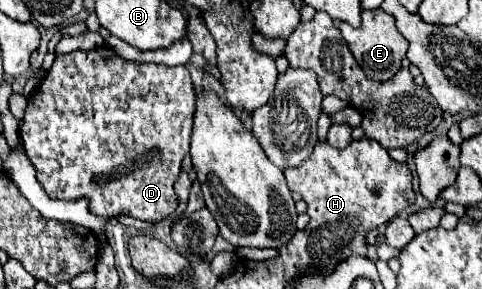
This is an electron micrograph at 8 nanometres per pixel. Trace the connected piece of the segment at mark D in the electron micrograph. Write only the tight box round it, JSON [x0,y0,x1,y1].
[19,49,195,221]

